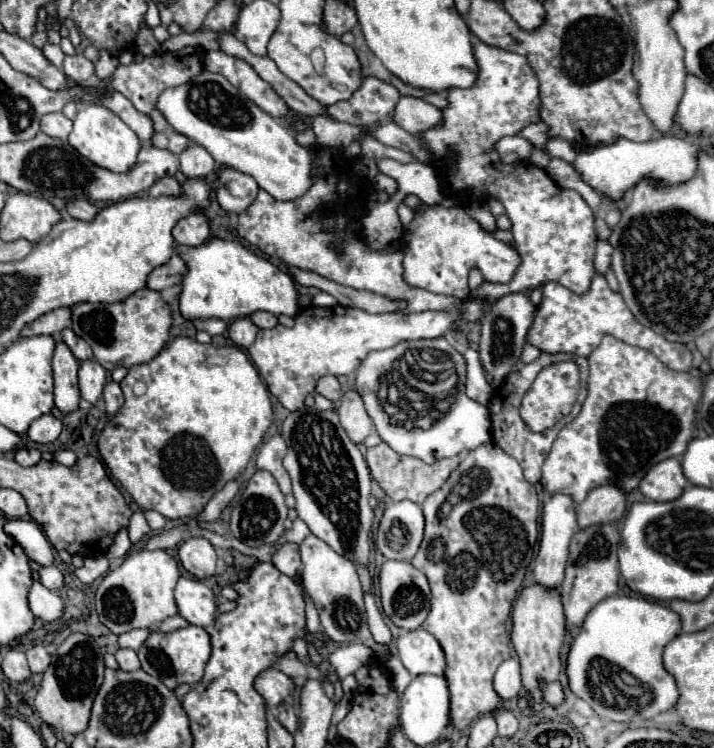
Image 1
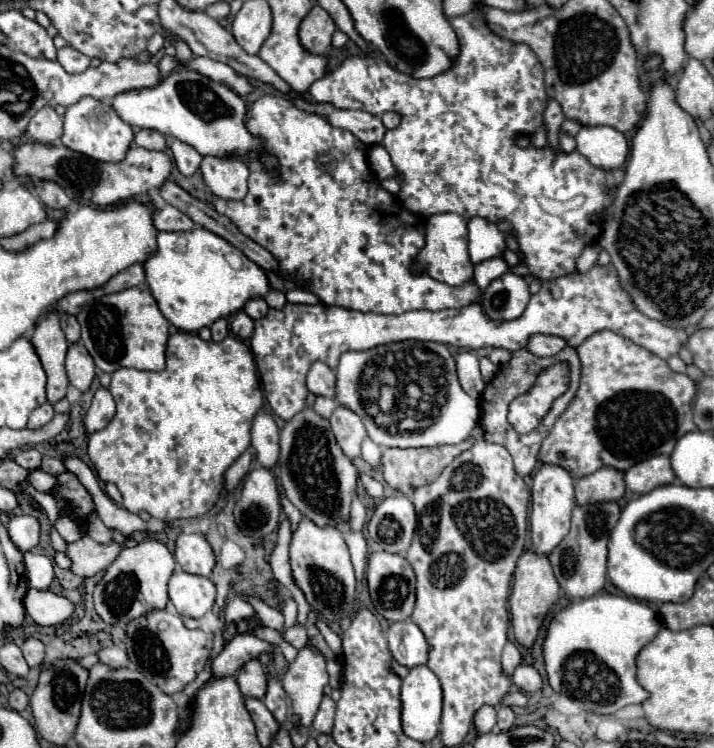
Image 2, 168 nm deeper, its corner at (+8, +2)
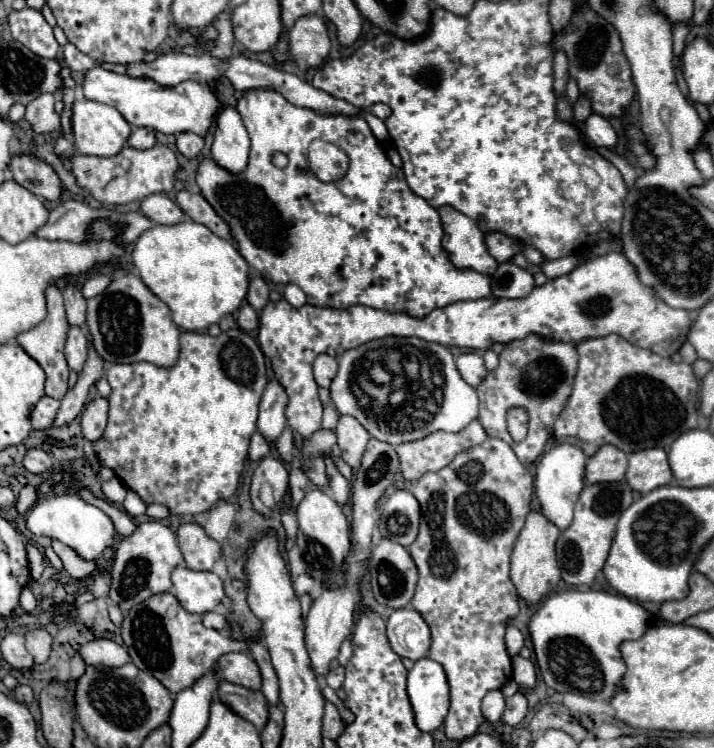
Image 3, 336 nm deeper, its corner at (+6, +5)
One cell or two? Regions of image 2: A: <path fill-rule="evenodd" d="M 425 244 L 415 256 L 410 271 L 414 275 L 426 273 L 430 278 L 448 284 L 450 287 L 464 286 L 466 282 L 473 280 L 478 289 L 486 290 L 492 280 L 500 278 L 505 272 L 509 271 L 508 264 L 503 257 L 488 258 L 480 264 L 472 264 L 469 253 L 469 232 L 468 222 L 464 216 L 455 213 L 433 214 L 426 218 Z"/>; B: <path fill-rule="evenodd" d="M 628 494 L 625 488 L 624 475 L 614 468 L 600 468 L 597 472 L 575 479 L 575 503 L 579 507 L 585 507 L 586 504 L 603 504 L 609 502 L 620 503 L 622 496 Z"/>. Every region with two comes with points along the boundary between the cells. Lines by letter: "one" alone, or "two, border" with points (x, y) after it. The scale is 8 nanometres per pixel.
A: one
B: one

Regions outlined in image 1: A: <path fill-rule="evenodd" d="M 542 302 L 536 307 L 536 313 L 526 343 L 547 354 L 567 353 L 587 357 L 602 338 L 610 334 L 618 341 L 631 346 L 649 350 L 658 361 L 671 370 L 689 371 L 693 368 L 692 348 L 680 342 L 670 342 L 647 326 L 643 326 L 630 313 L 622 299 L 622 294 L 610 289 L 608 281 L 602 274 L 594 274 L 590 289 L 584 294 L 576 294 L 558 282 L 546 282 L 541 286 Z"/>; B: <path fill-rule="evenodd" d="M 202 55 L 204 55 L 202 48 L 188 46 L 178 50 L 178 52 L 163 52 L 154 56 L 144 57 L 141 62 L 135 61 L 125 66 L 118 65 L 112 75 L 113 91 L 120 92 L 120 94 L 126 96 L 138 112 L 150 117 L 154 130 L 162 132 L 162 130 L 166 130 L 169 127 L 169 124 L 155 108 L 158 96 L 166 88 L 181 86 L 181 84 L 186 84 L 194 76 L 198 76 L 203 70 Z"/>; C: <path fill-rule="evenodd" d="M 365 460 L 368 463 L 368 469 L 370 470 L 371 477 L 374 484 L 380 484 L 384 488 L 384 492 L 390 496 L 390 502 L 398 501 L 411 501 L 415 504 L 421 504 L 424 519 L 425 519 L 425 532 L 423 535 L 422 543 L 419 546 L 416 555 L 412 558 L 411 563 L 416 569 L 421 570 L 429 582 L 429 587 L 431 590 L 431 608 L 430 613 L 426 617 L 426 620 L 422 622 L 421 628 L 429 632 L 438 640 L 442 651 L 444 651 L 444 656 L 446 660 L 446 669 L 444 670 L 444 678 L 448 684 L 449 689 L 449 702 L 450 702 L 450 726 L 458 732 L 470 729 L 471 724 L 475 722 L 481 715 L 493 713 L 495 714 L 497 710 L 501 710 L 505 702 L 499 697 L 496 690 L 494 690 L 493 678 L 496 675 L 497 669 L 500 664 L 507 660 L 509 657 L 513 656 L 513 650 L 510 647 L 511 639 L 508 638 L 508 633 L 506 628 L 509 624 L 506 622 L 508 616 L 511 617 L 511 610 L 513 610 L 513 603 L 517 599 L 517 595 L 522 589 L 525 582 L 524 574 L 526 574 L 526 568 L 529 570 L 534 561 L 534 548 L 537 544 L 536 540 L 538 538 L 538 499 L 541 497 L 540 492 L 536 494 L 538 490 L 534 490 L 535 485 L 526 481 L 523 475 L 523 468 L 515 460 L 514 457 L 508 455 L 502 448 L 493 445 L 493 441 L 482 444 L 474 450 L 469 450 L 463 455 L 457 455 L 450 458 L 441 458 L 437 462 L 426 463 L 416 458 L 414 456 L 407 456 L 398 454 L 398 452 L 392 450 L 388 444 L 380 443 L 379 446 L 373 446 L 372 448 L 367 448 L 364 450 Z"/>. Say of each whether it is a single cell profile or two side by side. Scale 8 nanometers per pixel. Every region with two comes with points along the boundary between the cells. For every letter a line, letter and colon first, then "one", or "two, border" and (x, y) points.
A: one
B: one
C: two, border (462, 456), (459, 464), (449, 474), (443, 484), (433, 491), (421, 504)

